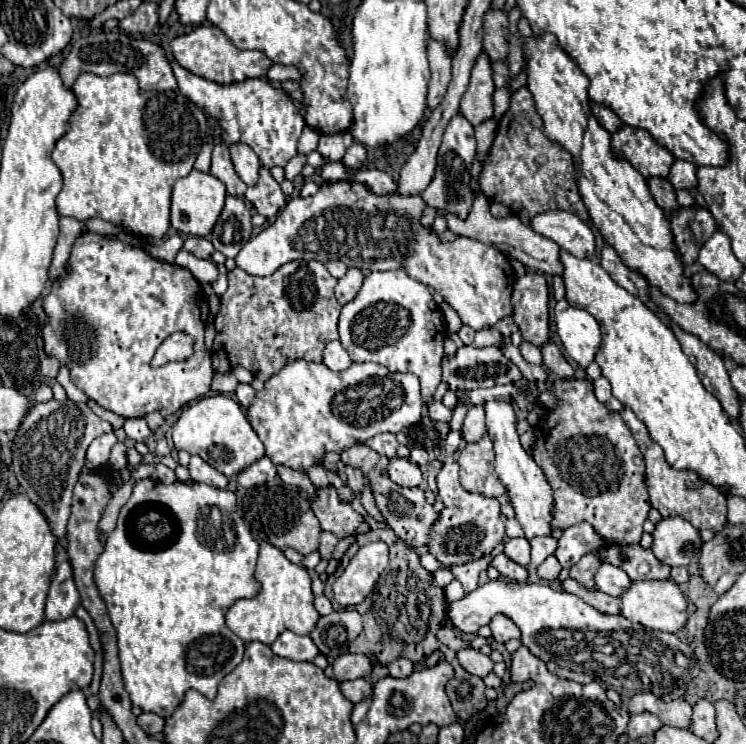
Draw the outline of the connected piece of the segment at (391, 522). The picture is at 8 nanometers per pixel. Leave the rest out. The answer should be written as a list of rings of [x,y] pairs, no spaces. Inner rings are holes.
[[[354,445],[350,449],[346,449],[342,453],[342,461],[346,465],[352,465],[352,467],[358,467],[362,473],[364,473],[364,479],[366,479],[366,485],[372,489],[374,493],[374,501],[376,501],[376,507],[380,509],[386,525],[402,539],[406,541],[410,547],[422,547],[428,543],[428,531],[430,531],[430,525],[438,519],[438,513],[432,509],[432,505],[426,501],[424,497],[424,491],[418,489],[418,487],[412,487],[412,489],[406,489],[406,487],[400,487],[396,485],[394,481],[390,481],[386,469],[388,469],[388,457],[372,451],[368,445]]]

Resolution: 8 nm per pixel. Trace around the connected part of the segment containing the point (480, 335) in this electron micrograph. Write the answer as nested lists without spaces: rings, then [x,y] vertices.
[[[480,329],[476,331],[476,339],[474,339],[474,347],[488,347],[488,345],[496,345],[502,347],[502,333],[498,329]]]

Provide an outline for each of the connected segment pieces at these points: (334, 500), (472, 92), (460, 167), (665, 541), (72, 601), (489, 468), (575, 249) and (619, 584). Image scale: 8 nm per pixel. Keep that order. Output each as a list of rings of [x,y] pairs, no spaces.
[[[334,487],[318,489],[316,497],[308,497],[312,503],[312,511],[318,517],[324,531],[336,533],[340,539],[346,535],[354,535],[356,527],[364,521],[360,513],[352,509],[350,503],[338,499]]]
[[[480,53],[476,59],[476,65],[472,67],[472,77],[466,93],[462,95],[460,101],[460,113],[476,127],[486,119],[492,119],[494,113],[494,103],[492,103],[492,93],[494,93],[494,81],[492,81],[492,61],[488,53]]]
[[[456,115],[446,127],[442,147],[438,151],[436,175],[430,181],[428,189],[422,193],[422,199],[434,209],[444,209],[456,217],[468,217],[468,213],[472,209],[472,197],[474,197],[474,191],[470,187],[470,181],[472,181],[470,169],[472,169],[474,157],[476,157],[474,127],[466,119],[462,119],[462,115]]]
[[[682,517],[662,519],[654,529],[654,555],[674,567],[674,565],[694,565],[700,559],[702,539],[700,533]]]
[[[66,559],[56,567],[56,575],[50,585],[50,593],[46,601],[46,619],[58,621],[58,619],[72,617],[78,605],[80,605],[80,595],[74,583],[70,561]]]
[[[488,435],[476,443],[468,443],[458,457],[460,481],[466,491],[482,493],[486,497],[500,497],[506,493],[494,471],[494,449]]]
[[[538,213],[536,217],[532,217],[530,227],[534,233],[556,241],[564,251],[572,253],[578,259],[594,255],[594,235],[590,227],[584,221],[580,221],[574,213]]]
[[[602,563],[594,575],[594,583],[596,583],[596,589],[600,589],[602,593],[620,597],[630,587],[632,581],[628,579],[628,575],[622,569],[618,569],[610,563]]]

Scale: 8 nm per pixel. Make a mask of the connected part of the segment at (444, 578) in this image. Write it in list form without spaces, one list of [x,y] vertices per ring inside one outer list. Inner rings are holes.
[[[438,569],[438,571],[432,573],[432,585],[442,587],[442,589],[444,589],[452,579],[454,579],[454,575],[450,573],[450,569]]]

